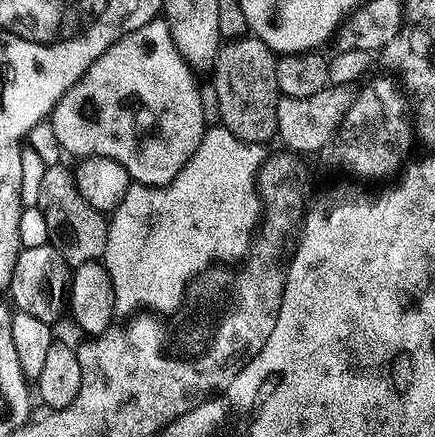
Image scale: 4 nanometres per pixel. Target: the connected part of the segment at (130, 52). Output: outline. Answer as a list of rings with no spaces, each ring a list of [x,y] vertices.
[[[159,17],[148,21],[148,25],[128,33],[115,47],[111,47],[94,61],[84,73],[84,77],[80,77],[80,81],[76,81],[76,85],[72,85],[72,89],[68,89],[68,93],[64,93],[64,97],[54,106],[54,112],[50,114],[48,121],[52,125],[52,129],[56,129],[56,141],[60,141],[62,150],[67,156],[95,155],[115,159],[120,161],[120,165],[124,165],[124,169],[130,174],[133,182],[142,183],[145,187],[166,187],[174,180],[176,173],[180,173],[180,169],[184,169],[188,157],[192,157],[192,153],[196,153],[196,145],[200,145],[208,126],[206,107],[202,104],[202,91],[198,88],[198,79],[194,75],[197,75],[195,68],[186,62],[180,49],[176,47],[176,41],[172,41],[172,29],[168,29],[165,18]]]

